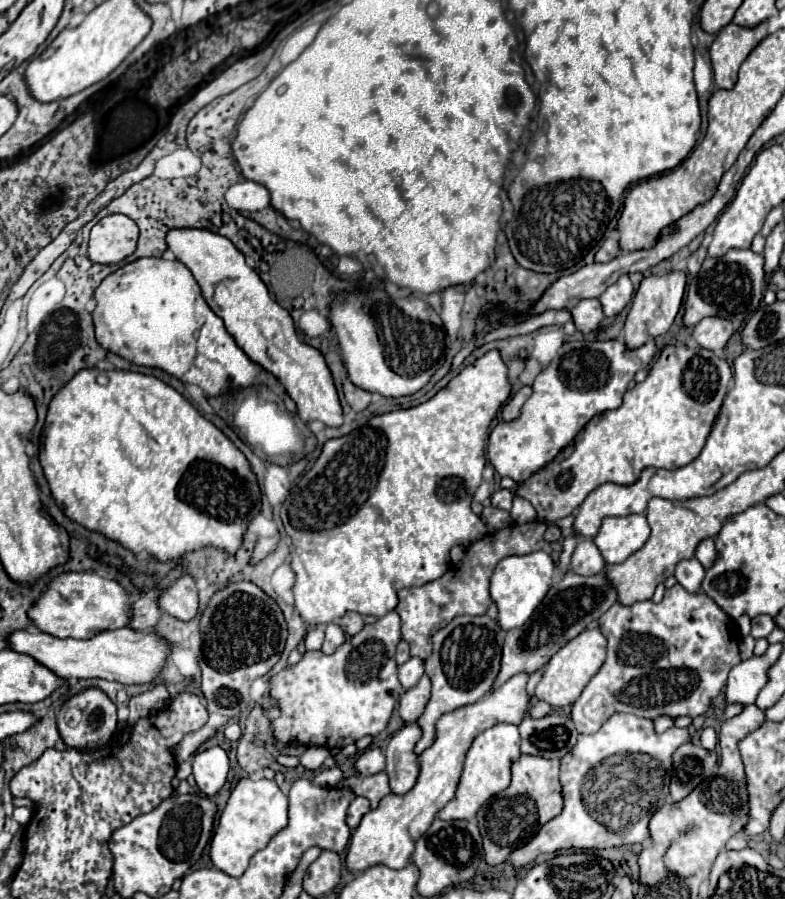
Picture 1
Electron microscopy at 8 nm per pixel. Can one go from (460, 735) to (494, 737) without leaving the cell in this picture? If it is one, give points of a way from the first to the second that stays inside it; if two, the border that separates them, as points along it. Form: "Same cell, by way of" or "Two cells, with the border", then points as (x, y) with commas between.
Two cells, with the border (456, 790), (460, 782), (464, 759), (470, 745), (472, 745), (472, 741), (482, 731), (494, 727), (498, 723), (511, 723), (518, 726)

